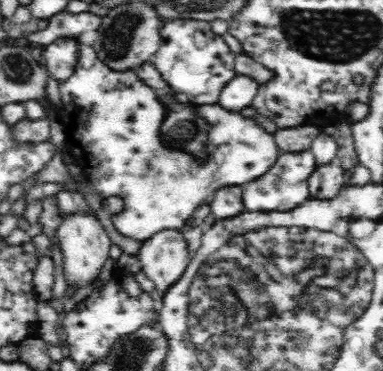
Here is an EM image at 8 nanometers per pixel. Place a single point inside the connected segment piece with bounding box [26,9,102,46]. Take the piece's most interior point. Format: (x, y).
(63, 24)

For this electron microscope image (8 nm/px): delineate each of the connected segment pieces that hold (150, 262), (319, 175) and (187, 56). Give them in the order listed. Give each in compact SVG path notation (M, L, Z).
M162 230L140 245L136 256L141 262L141 270L154 282L151 296L157 306L168 288L184 274L191 255L183 232L178 230Z
M337 161L326 166L317 166L308 180L310 196L319 199L331 199L344 186L348 178Z
M171 19L160 30L162 42L150 61L176 94L188 94L194 104L218 103L222 89L236 75L237 54L212 30L210 22L198 19Z

